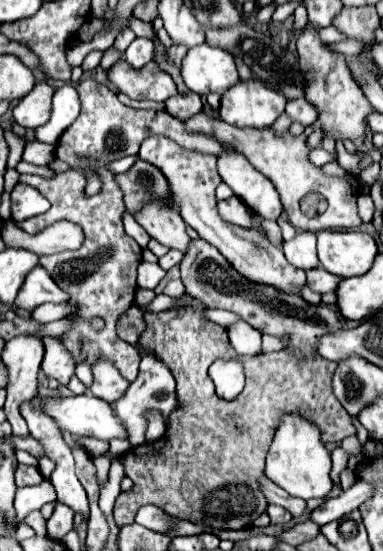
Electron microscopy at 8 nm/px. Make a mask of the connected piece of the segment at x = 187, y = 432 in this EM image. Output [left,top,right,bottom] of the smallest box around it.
[113,300,355,530]

